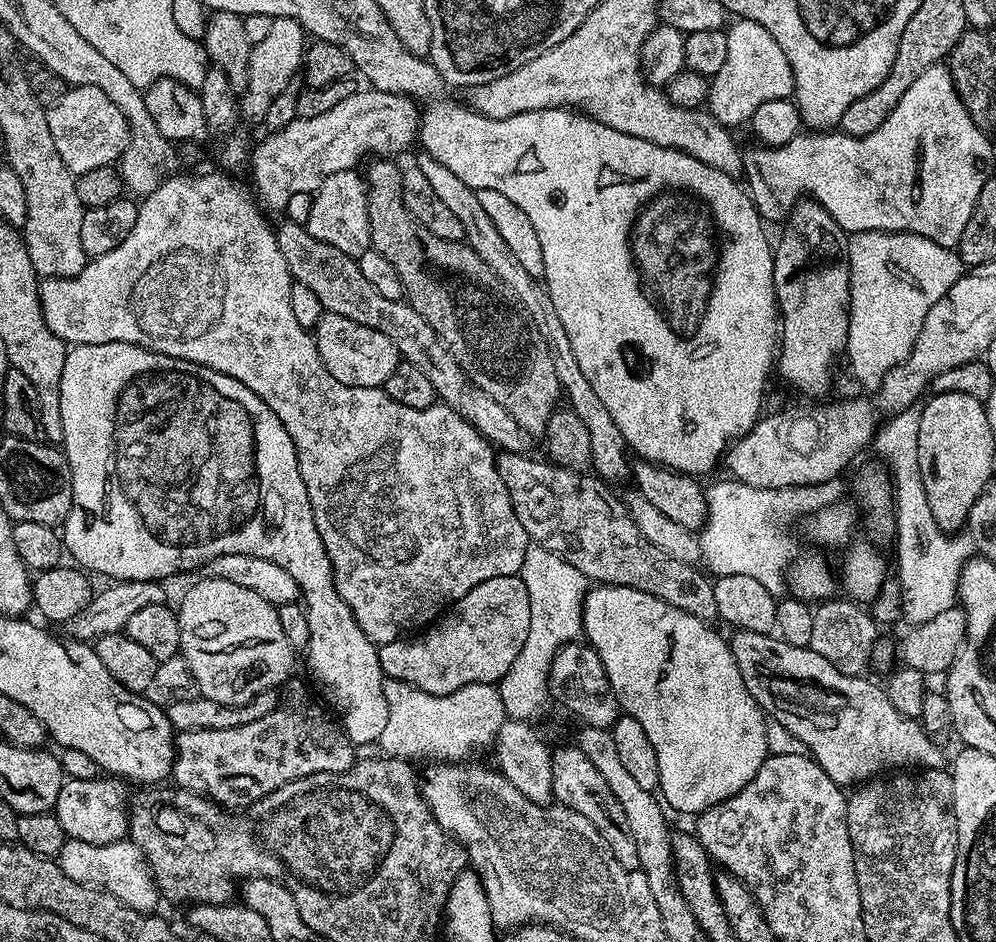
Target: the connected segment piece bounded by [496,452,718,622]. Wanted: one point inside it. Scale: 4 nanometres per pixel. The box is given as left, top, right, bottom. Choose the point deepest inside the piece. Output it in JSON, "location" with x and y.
{"location":[577,517]}

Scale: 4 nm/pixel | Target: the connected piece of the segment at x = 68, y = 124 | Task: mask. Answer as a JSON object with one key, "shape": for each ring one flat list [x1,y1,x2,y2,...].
{"shape":[[72,86,58,98,53,108,47,109,51,137,54,140,54,147,62,162,69,168,74,177,86,174,88,170,95,170,98,167,115,165,120,156,128,149,128,143,132,141,132,131,128,128,128,119,124,112,114,106,98,86]]}

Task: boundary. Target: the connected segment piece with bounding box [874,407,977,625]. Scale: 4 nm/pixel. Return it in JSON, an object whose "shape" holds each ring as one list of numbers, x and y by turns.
{"shape":[[915,407,904,412,889,415,877,427,874,437,874,449,885,460,886,471,892,477,892,506,894,521,896,520,896,564,894,560,894,580,900,583,900,615,908,619,909,625,930,622,942,610,957,607,960,590,960,572,964,563,977,551,976,541,968,534,946,534,935,521,934,510,930,510,930,502,926,498,926,486,922,486,922,470,918,466,918,422,920,413]]}

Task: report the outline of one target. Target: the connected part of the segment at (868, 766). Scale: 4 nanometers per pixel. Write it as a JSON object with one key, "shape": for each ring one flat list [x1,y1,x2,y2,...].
{"shape":[[736,630,731,633,730,643,732,645,732,653,734,654,734,662,738,666,738,674,742,674,742,682,746,682,746,690,750,690,750,694,758,702,758,706,765,714,765,717,777,720,777,722,786,730,790,730,790,734,794,734,794,738,798,738,803,742,807,755,818,762,818,766,822,766,822,770,826,770,826,774,830,774,830,778,838,785,859,786,873,778,879,777,881,774,887,773,889,770,908,770,915,766,917,769,926,768,944,768,945,749,941,745,935,744,934,741,924,733,924,728,920,724,919,719,903,716,898,714,898,710,894,710,894,706,890,702,890,698,884,693,883,687,878,683,871,684,865,677,860,674,846,674,838,667,832,665,821,654,816,654,810,647,790,646,790,642,781,640,775,634,766,632,751,632,750,630]]}

